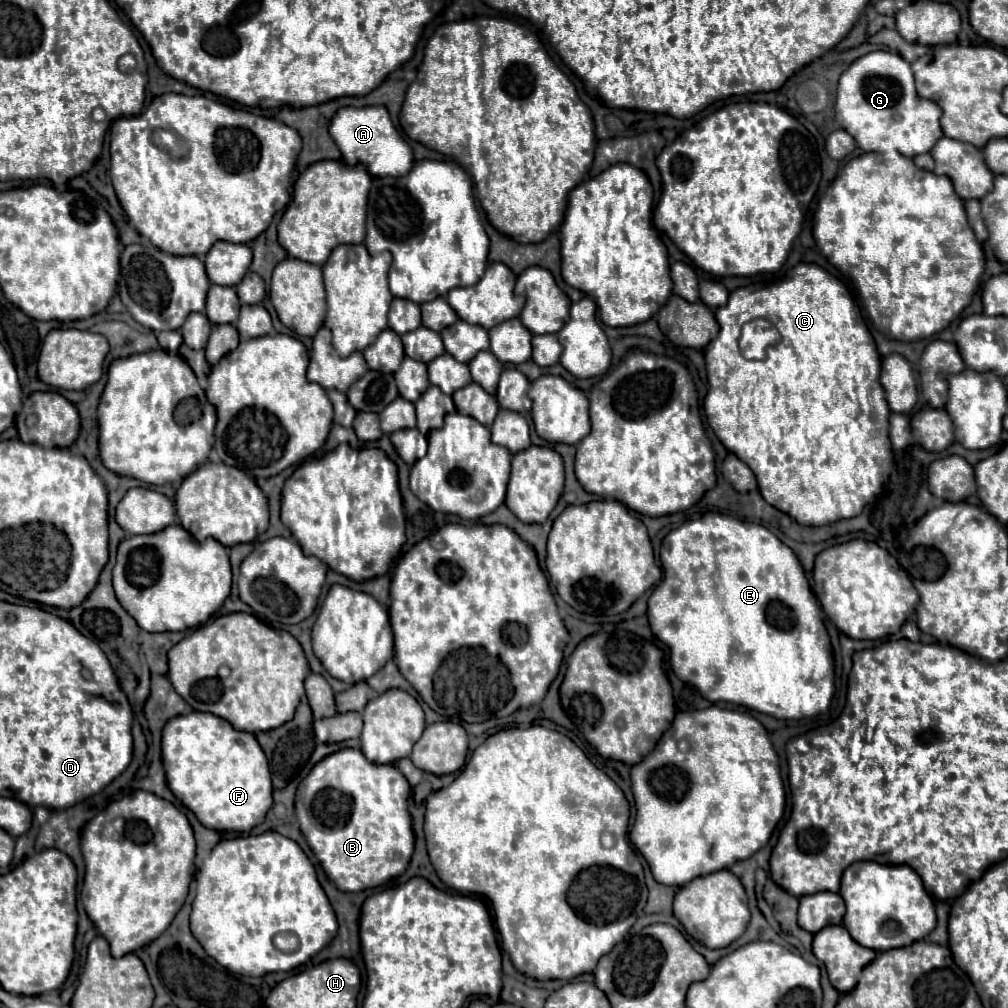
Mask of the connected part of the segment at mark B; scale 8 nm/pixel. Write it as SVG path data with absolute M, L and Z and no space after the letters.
M345 748L325 756L313 772L299 784L295 814L303 836L315 858L321 862L329 880L343 892L361 892L385 884L405 872L415 848L415 836L409 814L409 782L393 764L373 764L361 750Z

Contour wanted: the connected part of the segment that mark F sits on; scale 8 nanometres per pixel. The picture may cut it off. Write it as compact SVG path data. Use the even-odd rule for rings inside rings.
M191 712L171 718L163 728L163 766L171 792L197 816L197 820L217 832L249 832L265 820L273 804L269 764L255 736L235 730L227 720L209 712Z

